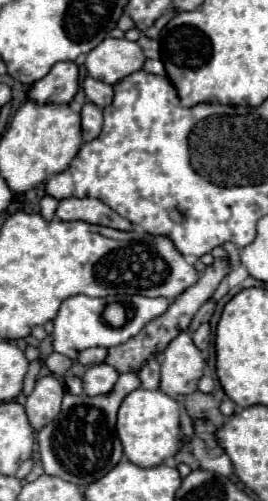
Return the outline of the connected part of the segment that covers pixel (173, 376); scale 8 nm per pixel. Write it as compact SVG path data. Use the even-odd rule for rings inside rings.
M181 332L163 352L161 390L169 396L185 396L197 390L205 370L203 352L193 344L191 332Z

